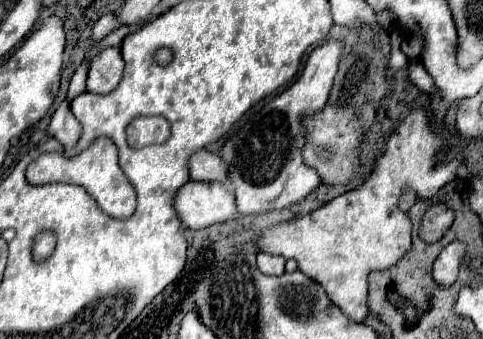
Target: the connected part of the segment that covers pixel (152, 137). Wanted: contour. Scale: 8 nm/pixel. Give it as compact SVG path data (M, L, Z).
M140 117L128 125L128 145L142 149L146 145L164 143L170 137L170 125L164 117Z

